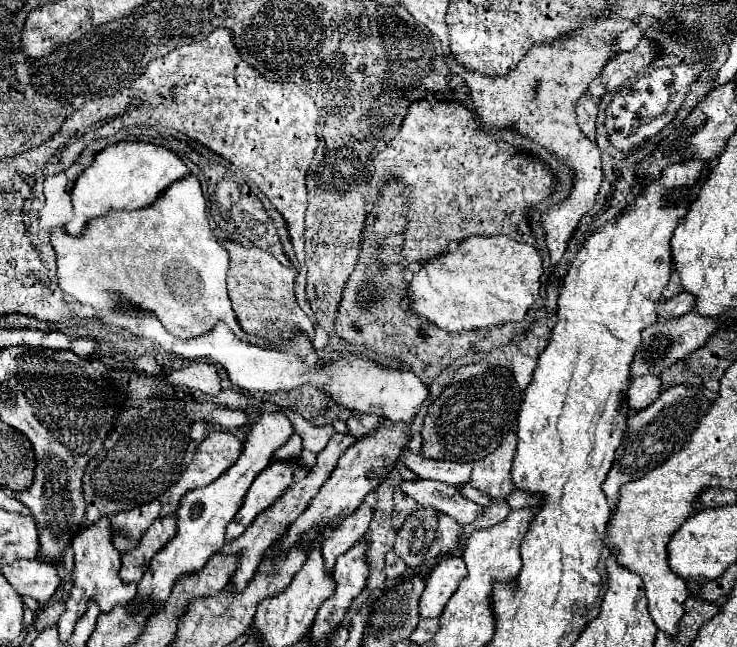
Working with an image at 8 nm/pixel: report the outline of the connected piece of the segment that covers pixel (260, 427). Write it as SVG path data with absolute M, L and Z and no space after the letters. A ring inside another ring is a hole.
M261 412L259 418L251 424L245 440L243 440L243 450L237 462L223 472L215 482L211 482L205 488L195 488L189 490L179 504L177 512L177 534L171 538L149 562L143 580L139 582L139 596L133 600L133 608L137 608L137 602L141 598L151 598L155 600L155 608L161 608L165 600L169 598L169 592L175 584L175 580L185 574L185 572L195 572L201 566L205 566L207 558L221 550L225 544L225 528L231 522L231 518L237 514L237 510L243 504L243 498L255 480L255 476L271 462L273 452L281 448L289 436L293 434L293 424L291 420L281 412Z

